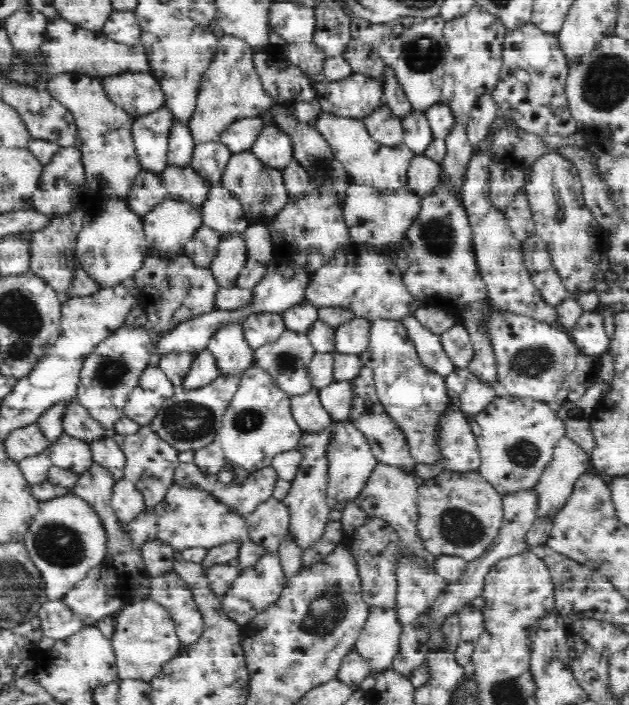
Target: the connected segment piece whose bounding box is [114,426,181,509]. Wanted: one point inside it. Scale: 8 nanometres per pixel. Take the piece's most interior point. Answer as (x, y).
(151, 462)

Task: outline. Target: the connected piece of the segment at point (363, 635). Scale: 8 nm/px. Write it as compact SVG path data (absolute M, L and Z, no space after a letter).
M370 606L366 622L357 636L354 651L368 661L374 675L391 668L400 650L403 624L394 607Z

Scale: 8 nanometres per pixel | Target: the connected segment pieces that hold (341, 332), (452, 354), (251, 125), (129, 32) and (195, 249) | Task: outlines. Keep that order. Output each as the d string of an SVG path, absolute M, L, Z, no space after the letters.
M356 317L336 328L336 350L344 354L360 354L368 349L372 323Z
M464 324L452 326L448 332L442 334L440 342L455 370L469 370L470 362L474 358L474 349L470 333Z
M244 117L235 120L223 128L219 134L219 141L228 146L233 153L248 151L256 140L262 124L259 117Z
M113 10L101 30L107 37L124 44L139 43L141 35L135 10Z
M202 224L184 246L185 255L190 257L195 265L209 267L224 236L217 230Z

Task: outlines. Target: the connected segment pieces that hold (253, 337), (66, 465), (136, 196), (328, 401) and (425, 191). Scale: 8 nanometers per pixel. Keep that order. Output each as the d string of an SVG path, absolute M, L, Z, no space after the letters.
M267 312L250 313L242 326L244 336L254 351L262 346L276 344L287 329L281 313Z
M65 433L52 441L46 454L53 466L78 475L86 472L89 465L94 462L89 444Z
M143 170L134 181L126 200L134 211L145 215L168 198L166 183L161 174Z
M348 380L332 382L320 389L320 398L324 409L334 423L349 422L355 400L353 383Z
M415 155L408 170L407 192L420 196L423 200L432 197L443 177L441 164L426 155Z

